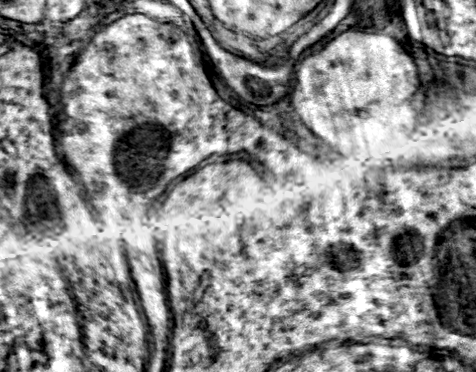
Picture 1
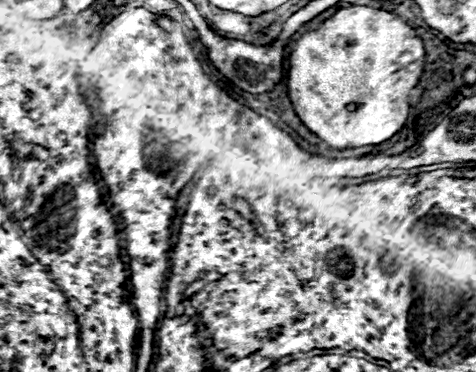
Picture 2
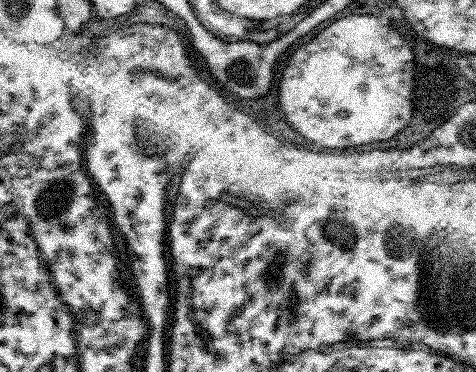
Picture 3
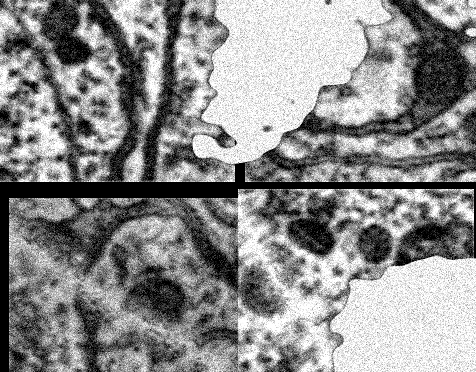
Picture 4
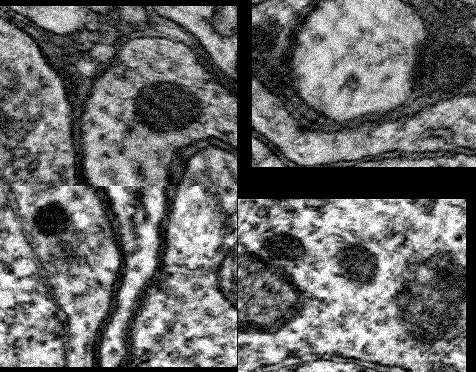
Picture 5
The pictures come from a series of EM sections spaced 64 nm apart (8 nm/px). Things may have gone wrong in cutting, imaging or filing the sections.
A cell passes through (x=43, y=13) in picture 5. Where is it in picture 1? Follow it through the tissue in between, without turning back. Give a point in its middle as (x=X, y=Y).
(x=19, y=1)

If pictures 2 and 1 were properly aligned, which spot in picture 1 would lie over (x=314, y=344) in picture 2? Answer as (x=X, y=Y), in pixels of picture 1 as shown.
(x=303, y=340)

